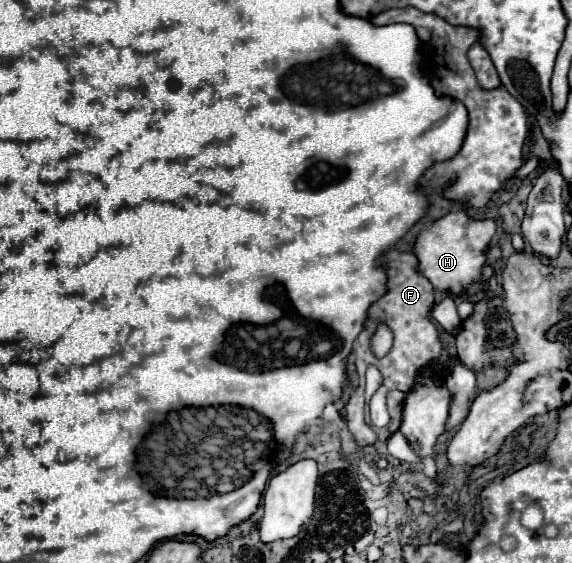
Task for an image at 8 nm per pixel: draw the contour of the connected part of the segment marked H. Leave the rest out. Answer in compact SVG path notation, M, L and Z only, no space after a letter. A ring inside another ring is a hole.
M452 211L432 223L432 227L422 229L414 243L414 255L418 257L418 273L422 273L434 289L462 293L468 291L472 281L480 277L484 265L484 253L488 241L494 235L496 223L492 219L474 221L464 211Z

